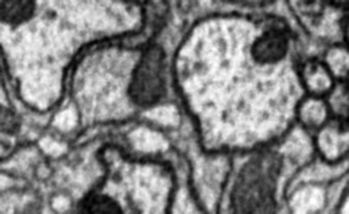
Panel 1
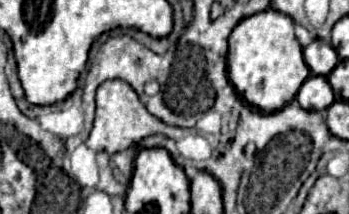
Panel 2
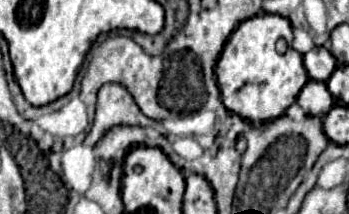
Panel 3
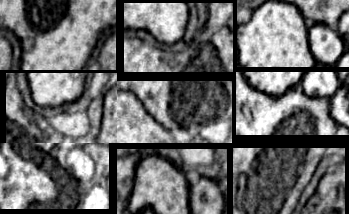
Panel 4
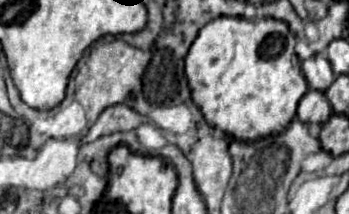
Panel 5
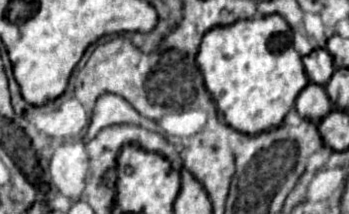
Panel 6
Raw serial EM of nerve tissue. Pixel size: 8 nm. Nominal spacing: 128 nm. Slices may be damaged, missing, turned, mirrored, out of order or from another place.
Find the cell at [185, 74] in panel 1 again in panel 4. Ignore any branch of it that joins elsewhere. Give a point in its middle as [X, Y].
[274, 50]

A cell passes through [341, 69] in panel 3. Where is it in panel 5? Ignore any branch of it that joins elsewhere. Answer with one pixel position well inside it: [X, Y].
[343, 95]

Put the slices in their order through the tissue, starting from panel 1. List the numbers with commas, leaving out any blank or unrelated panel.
1, 5, 6, 3, 2, 4

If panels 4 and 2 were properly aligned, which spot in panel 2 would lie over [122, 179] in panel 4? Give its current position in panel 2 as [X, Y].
[128, 173]

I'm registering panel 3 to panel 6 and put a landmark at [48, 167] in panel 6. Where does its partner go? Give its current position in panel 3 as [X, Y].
[48, 166]

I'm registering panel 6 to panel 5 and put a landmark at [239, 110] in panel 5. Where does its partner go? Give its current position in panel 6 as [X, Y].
[239, 108]

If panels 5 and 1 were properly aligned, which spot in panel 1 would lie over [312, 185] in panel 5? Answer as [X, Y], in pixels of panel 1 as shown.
[311, 187]

